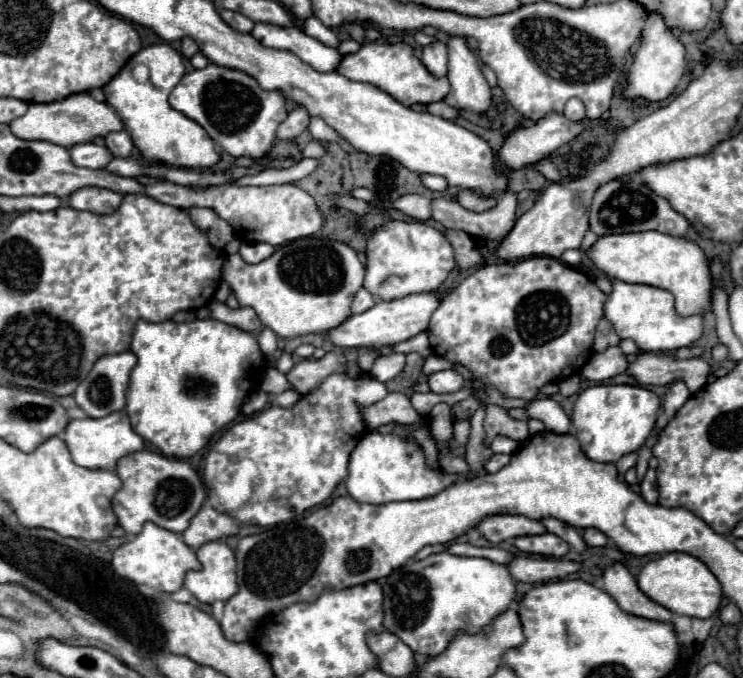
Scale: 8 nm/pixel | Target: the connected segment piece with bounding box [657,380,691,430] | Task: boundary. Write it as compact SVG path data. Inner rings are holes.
M677 380L669 386L669 392L665 394L665 402L663 402L663 414L657 420L659 430L663 430L673 420L673 414L677 414L677 410L689 400L689 396L691 396L691 392L685 386L685 382Z

